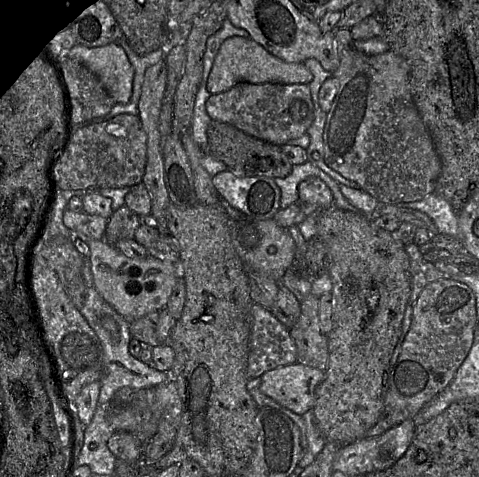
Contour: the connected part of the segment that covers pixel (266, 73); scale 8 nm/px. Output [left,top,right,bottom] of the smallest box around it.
[206,36,313,94]

